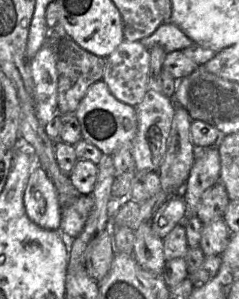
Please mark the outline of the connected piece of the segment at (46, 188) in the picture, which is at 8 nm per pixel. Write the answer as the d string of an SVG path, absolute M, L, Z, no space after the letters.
M38 165L31 172L23 203L29 219L45 230L58 230L62 207L57 190L45 169Z

